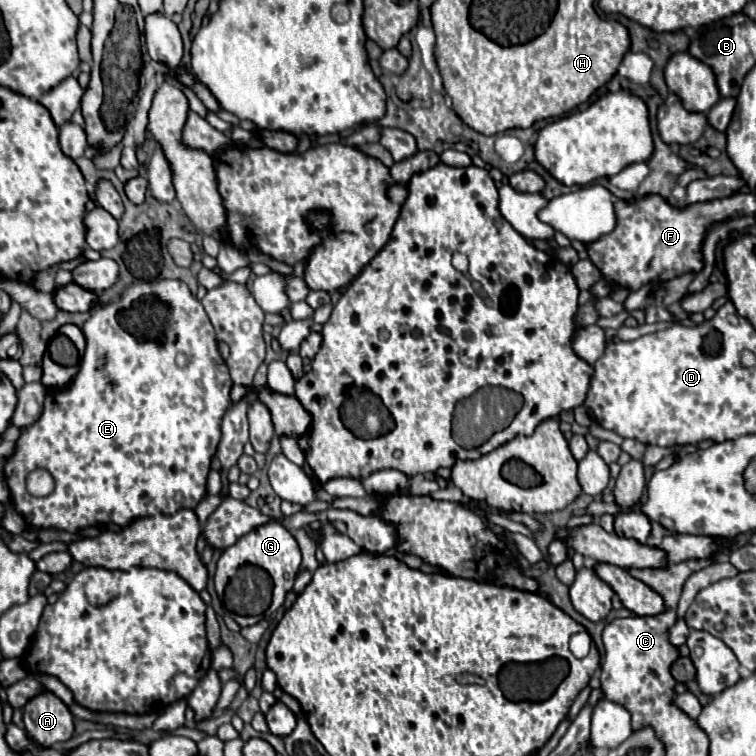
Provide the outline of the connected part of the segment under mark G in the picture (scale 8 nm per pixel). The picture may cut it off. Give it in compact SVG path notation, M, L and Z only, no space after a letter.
M268 522L268 524L262 524L262 526L256 526L256 530L250 530L248 534L244 534L242 538L238 538L236 544L232 544L230 548L226 548L218 560L218 568L216 568L216 576L214 576L214 582L216 582L216 592L218 596L224 594L224 588L226 588L226 582L228 578L232 578L236 574L236 570L242 566L242 562L248 562L248 564L254 564L254 566L260 566L264 568L270 576L274 576L274 604L272 604L272 610L278 610L284 602L284 596L288 592L292 592L292 586L294 586L294 580L300 572L300 562L302 562L302 556L300 556L300 548L294 540L294 536L280 524L280 522Z

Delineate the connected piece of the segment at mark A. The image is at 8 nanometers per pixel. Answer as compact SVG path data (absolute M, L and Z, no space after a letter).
M46 692L24 706L24 728L32 742L40 748L50 748L56 742L72 738L74 716L60 698Z

